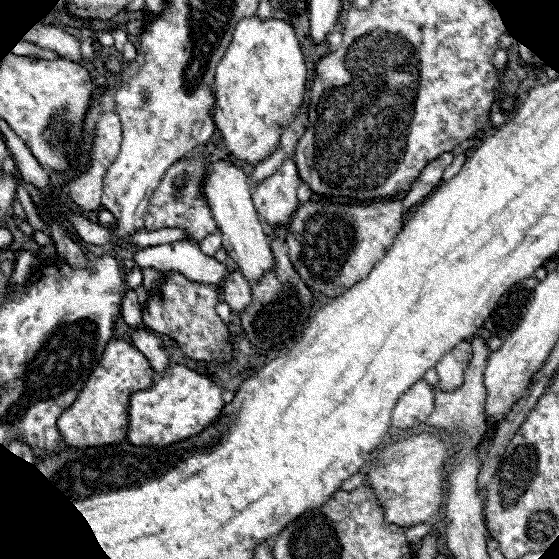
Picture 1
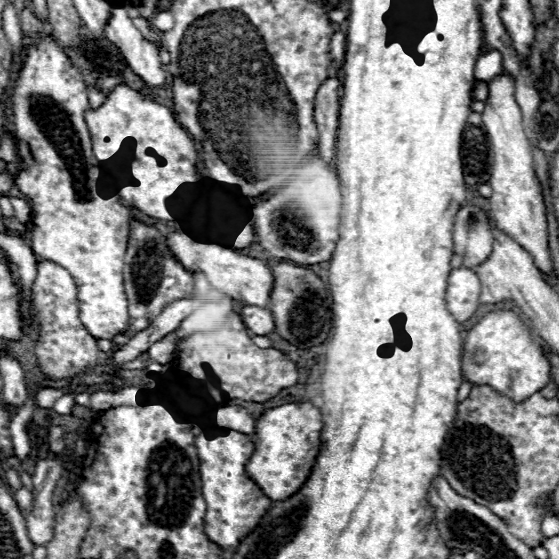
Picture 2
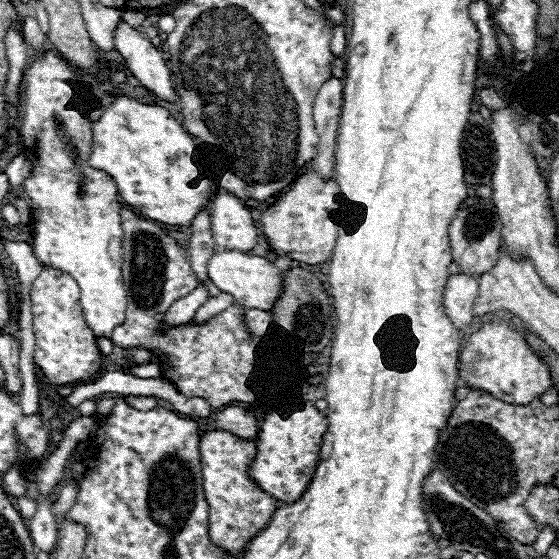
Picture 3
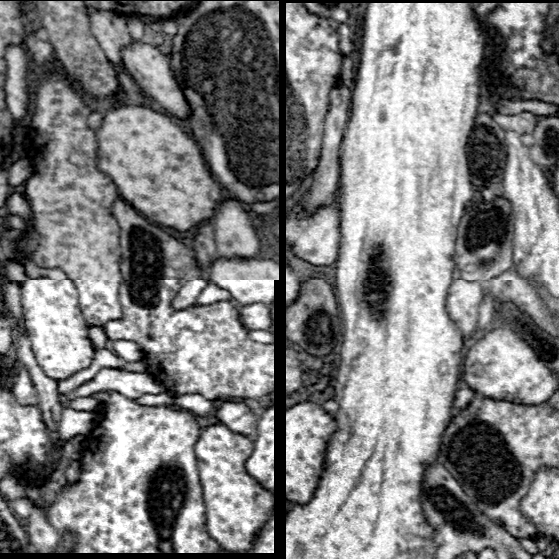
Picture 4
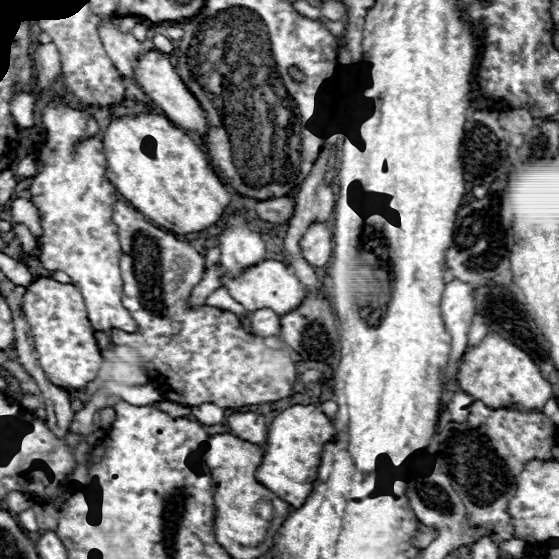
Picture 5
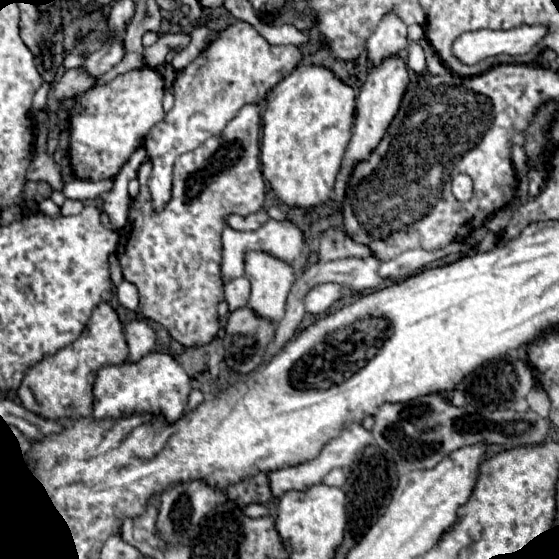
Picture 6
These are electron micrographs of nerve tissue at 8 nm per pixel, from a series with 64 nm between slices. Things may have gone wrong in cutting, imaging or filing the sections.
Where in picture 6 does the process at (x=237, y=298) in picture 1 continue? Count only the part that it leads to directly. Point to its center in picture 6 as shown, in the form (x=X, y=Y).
(x=236, y=292)

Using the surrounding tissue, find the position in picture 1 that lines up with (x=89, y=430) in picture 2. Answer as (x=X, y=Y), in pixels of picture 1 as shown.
(x=37, y=270)

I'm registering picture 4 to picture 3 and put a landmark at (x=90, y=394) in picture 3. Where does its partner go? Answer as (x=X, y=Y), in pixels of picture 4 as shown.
(x=84, y=388)

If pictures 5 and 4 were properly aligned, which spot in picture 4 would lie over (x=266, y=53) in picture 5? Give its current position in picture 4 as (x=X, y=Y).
(x=265, y=53)

